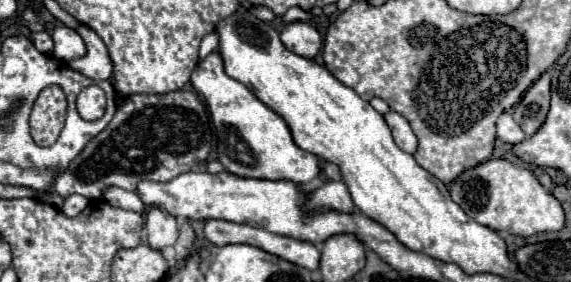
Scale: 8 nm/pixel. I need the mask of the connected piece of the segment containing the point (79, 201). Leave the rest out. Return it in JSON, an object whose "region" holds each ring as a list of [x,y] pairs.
{"region":[[[72,194],[64,200],[64,206],[62,206],[62,212],[68,216],[68,218],[74,218],[78,216],[84,208],[86,208],[88,200],[84,196],[78,196],[78,194]]]}

